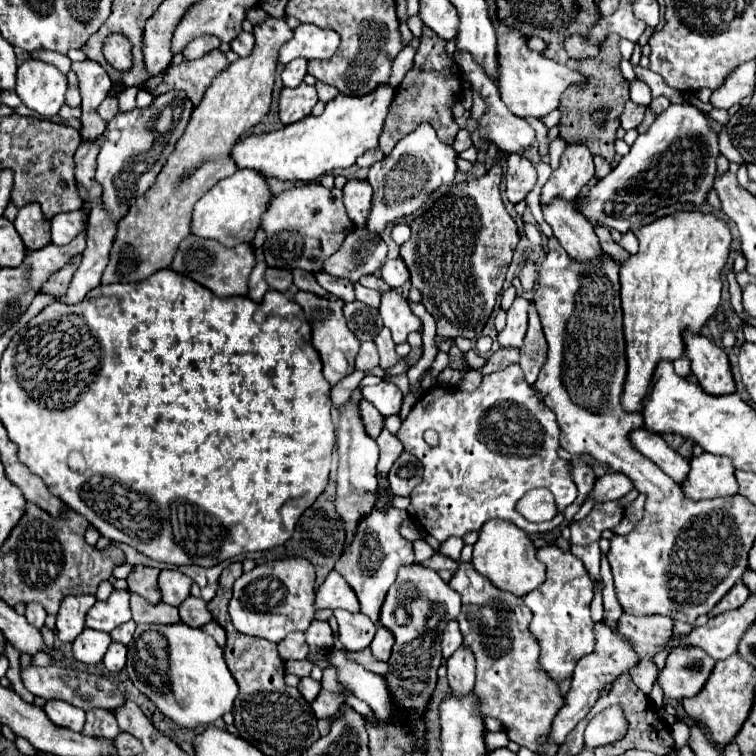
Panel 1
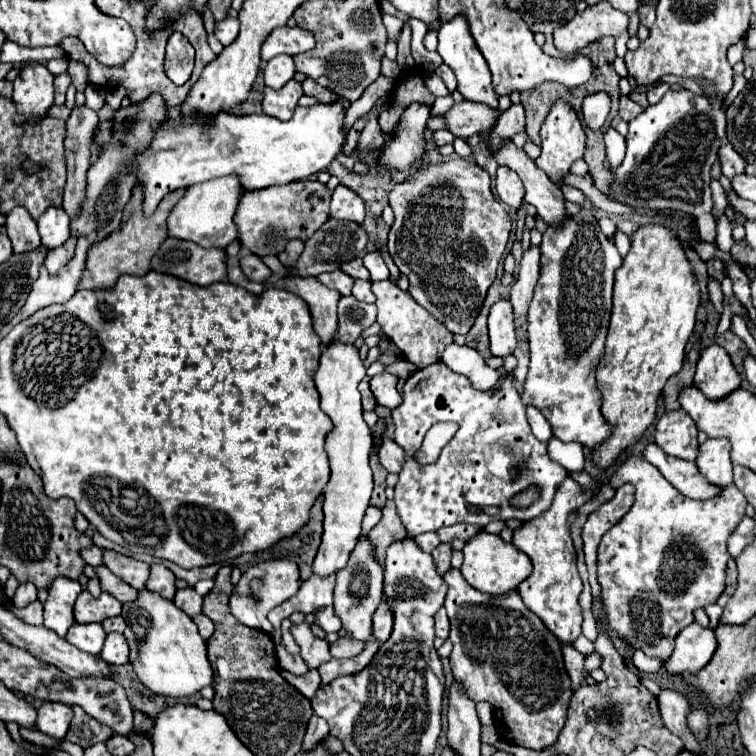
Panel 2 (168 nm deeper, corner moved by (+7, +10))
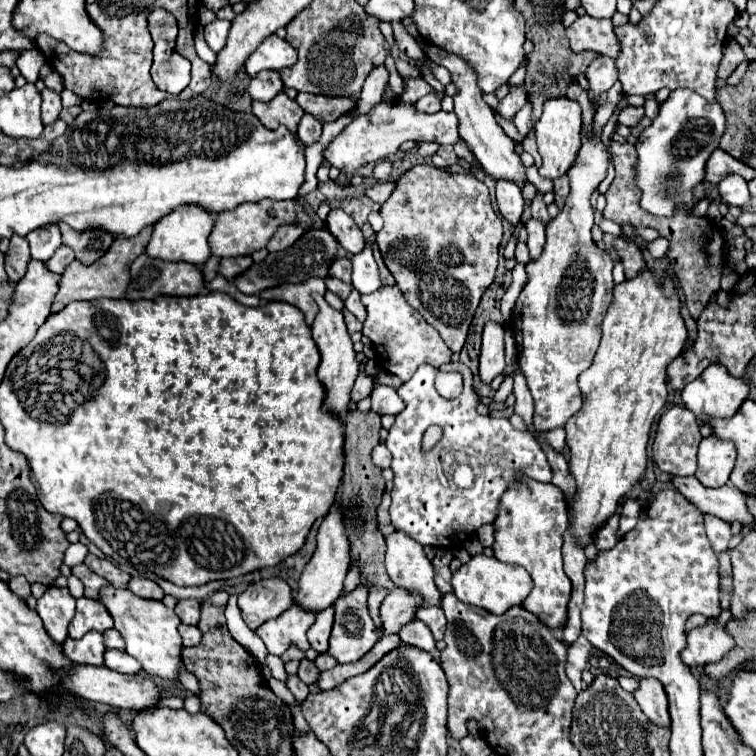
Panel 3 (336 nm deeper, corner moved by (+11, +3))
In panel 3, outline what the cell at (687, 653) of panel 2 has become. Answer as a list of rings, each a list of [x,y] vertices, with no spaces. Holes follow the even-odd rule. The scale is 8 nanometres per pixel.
[[[707,619],[703,627],[695,627],[687,635],[687,647],[681,657],[689,667],[703,667],[719,661],[727,651],[733,649],[733,637],[727,633],[717,619]]]

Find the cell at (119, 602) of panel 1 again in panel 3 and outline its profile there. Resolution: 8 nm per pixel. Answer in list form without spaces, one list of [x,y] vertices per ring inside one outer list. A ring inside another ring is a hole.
[[[77,599],[77,613],[69,623],[69,639],[81,639],[87,631],[105,633],[107,629],[113,629],[113,619],[105,607],[95,599]]]

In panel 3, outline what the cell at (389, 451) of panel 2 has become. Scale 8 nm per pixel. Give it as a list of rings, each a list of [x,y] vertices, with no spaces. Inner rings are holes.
[[[379,443],[379,445],[373,449],[373,463],[375,463],[379,469],[387,469],[387,467],[391,465],[391,453],[389,453],[389,449],[387,449],[383,443]]]

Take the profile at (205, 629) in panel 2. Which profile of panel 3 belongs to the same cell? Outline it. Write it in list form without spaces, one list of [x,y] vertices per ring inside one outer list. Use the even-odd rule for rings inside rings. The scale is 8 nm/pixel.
[[[179,625],[179,633],[181,633],[181,639],[183,639],[183,647],[193,647],[201,639],[201,631],[197,631],[197,627]]]

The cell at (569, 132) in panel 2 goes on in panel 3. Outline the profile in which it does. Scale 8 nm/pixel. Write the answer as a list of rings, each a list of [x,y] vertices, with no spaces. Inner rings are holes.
[[[557,97],[557,99],[547,99],[543,113],[539,121],[535,123],[535,139],[537,139],[537,149],[543,159],[543,165],[539,167],[539,173],[547,179],[557,179],[569,171],[573,165],[573,159],[577,157],[581,139],[581,105],[577,101],[571,101],[567,97]]]

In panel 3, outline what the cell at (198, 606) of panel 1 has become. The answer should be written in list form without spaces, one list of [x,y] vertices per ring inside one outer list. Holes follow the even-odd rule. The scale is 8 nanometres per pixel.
[[[183,599],[177,603],[175,613],[179,615],[181,623],[197,625],[199,623],[199,607],[201,607],[201,603],[197,599]]]

